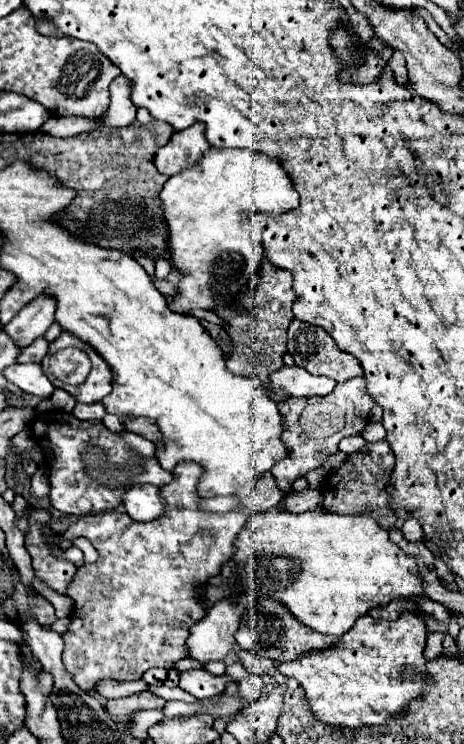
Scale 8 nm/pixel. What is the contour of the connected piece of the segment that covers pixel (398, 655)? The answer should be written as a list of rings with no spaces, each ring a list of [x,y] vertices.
[[[402,612],[394,622],[362,616],[330,648],[308,652],[294,662],[280,662],[276,668],[300,682],[318,720],[342,728],[380,726],[394,716],[402,716],[406,704],[418,700],[432,684],[424,656],[426,632],[426,622],[410,612]]]

